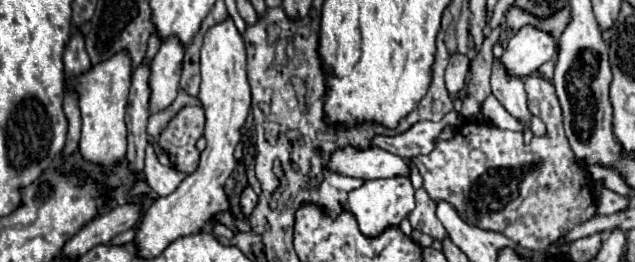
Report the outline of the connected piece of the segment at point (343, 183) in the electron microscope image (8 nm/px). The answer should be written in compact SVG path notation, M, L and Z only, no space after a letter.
M324 170L324 177L330 185L347 193L354 189L360 188L365 182L359 178L342 176L328 170Z

